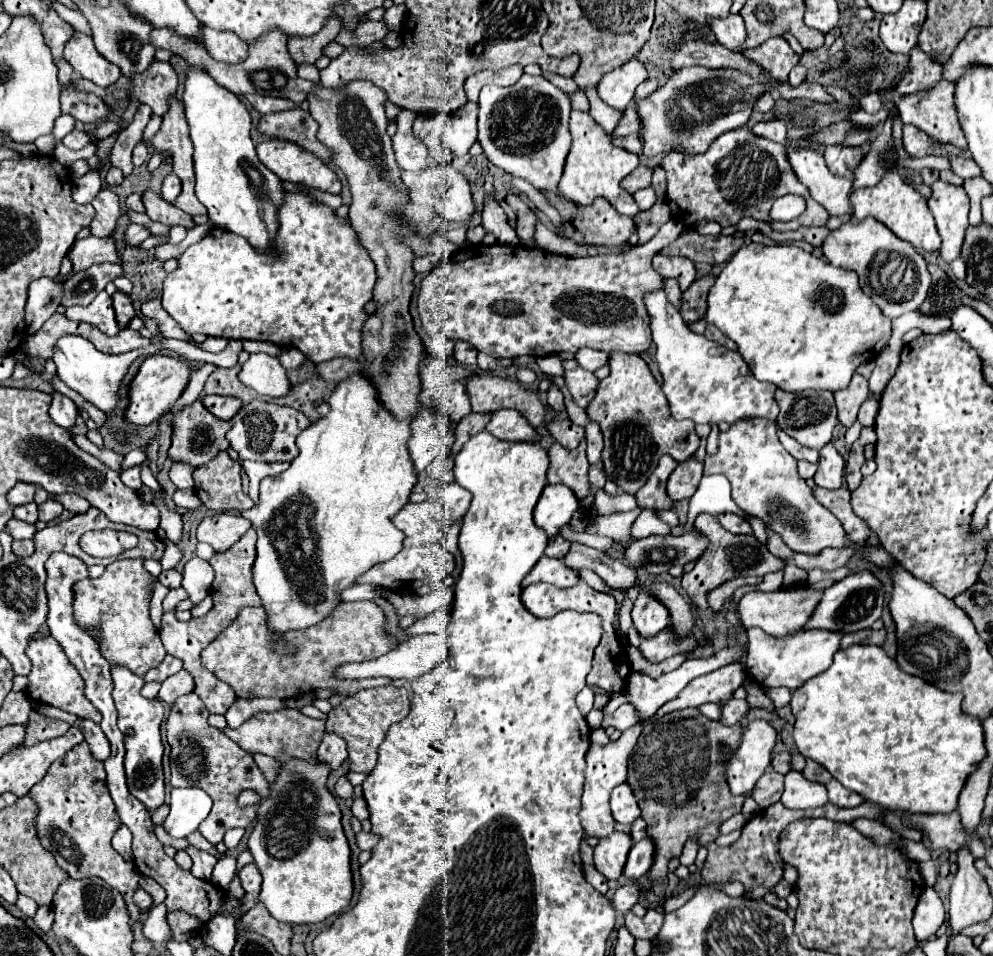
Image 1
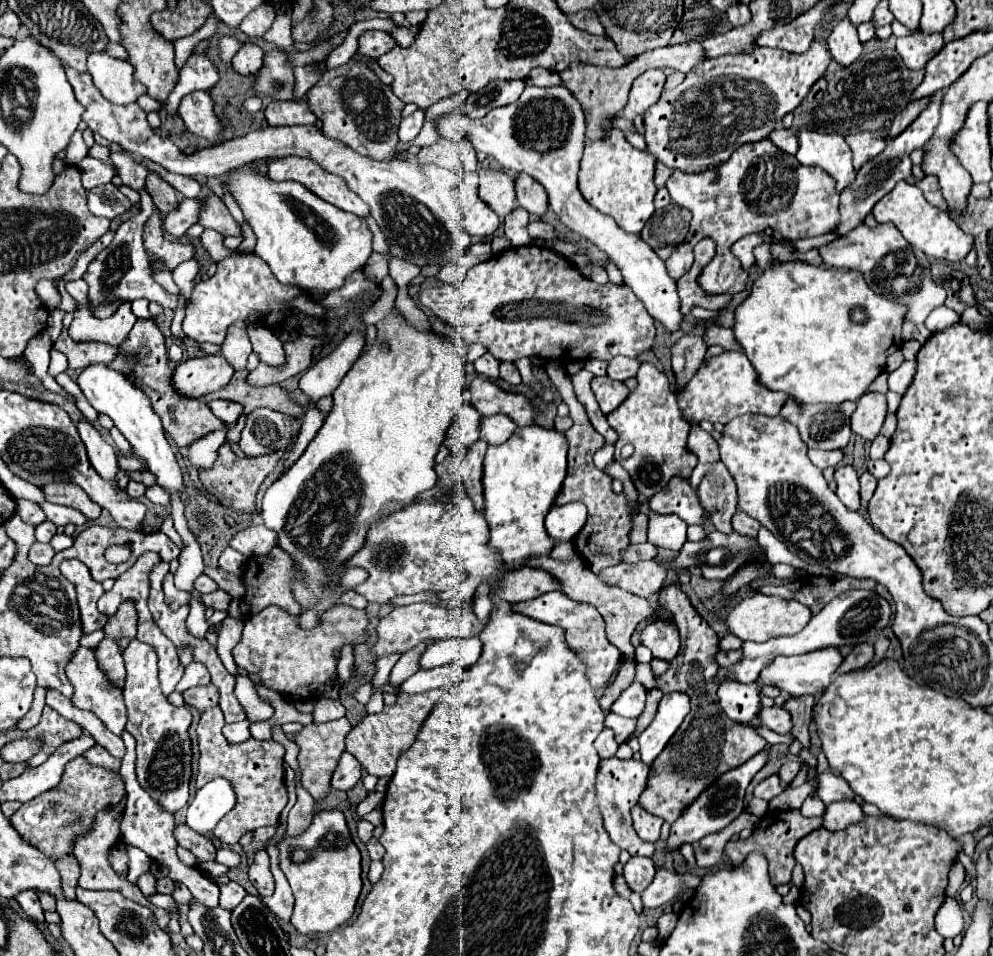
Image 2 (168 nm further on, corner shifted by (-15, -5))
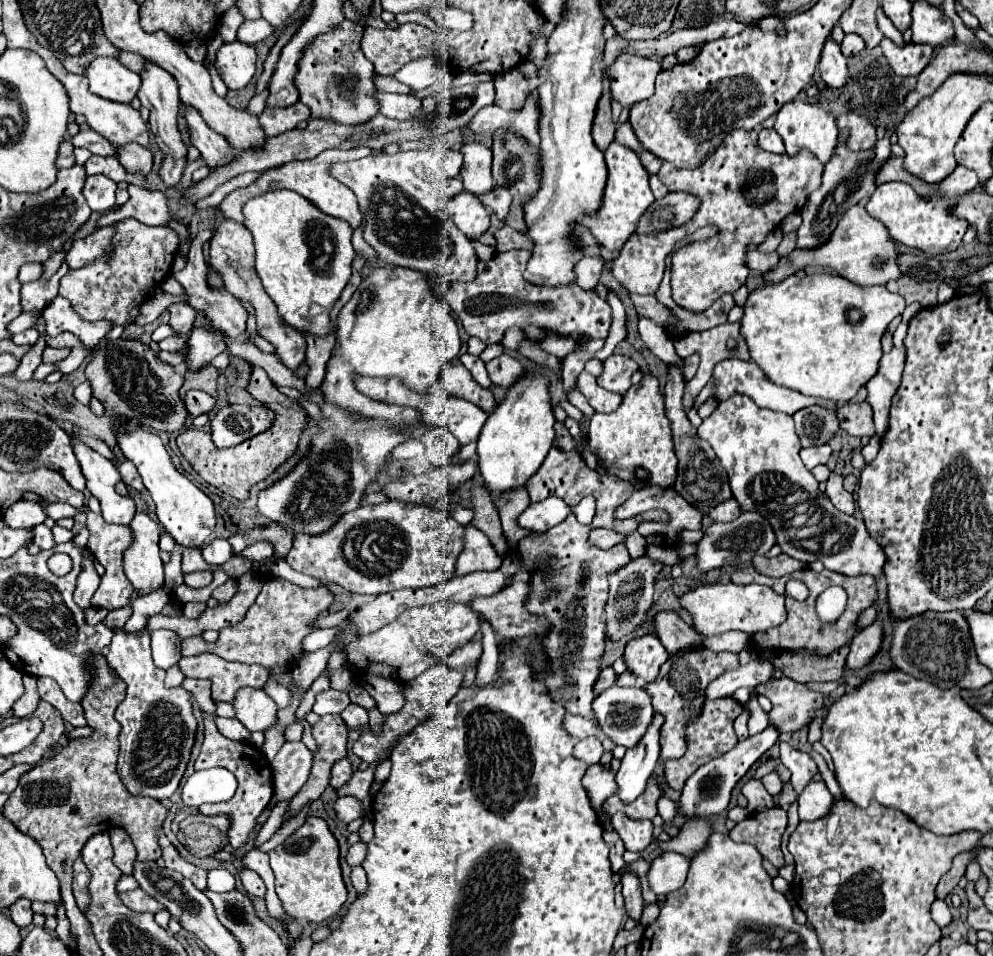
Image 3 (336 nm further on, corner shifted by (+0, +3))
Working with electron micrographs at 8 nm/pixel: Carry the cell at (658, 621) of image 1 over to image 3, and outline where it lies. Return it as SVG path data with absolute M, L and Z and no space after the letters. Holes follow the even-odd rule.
M656 635L634 639L624 651L626 669L638 677L638 683L652 683L660 673L660 665L668 657L668 651L664 649L664 645L660 645L660 639Z

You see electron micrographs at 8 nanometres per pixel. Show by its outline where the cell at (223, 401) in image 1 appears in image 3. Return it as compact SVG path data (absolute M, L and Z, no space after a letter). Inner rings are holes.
M188 391L186 397L184 397L184 405L186 405L186 411L188 415L192 417L198 417L202 413L210 413L212 407L214 407L216 399L204 391Z

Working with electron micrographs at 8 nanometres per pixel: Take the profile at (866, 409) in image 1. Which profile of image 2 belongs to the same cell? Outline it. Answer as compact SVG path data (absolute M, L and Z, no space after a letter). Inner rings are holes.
M879 433L879 435L873 439L871 447L869 447L869 455L871 455L871 459L883 459L883 455L885 455L887 449L889 449L889 439Z

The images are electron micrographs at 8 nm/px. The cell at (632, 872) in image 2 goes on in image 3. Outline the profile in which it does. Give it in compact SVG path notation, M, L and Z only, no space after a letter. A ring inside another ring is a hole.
M626 873L622 875L622 895L624 895L624 907L630 919L634 919L636 923L642 917L642 909L644 909L644 899L642 899L642 891L640 891L640 881L634 873Z

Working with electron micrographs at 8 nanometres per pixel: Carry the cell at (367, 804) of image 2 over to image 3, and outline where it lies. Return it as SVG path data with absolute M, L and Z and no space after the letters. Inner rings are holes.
M338 797L334 803L334 811L342 823L350 823L364 815L362 803L356 797Z

